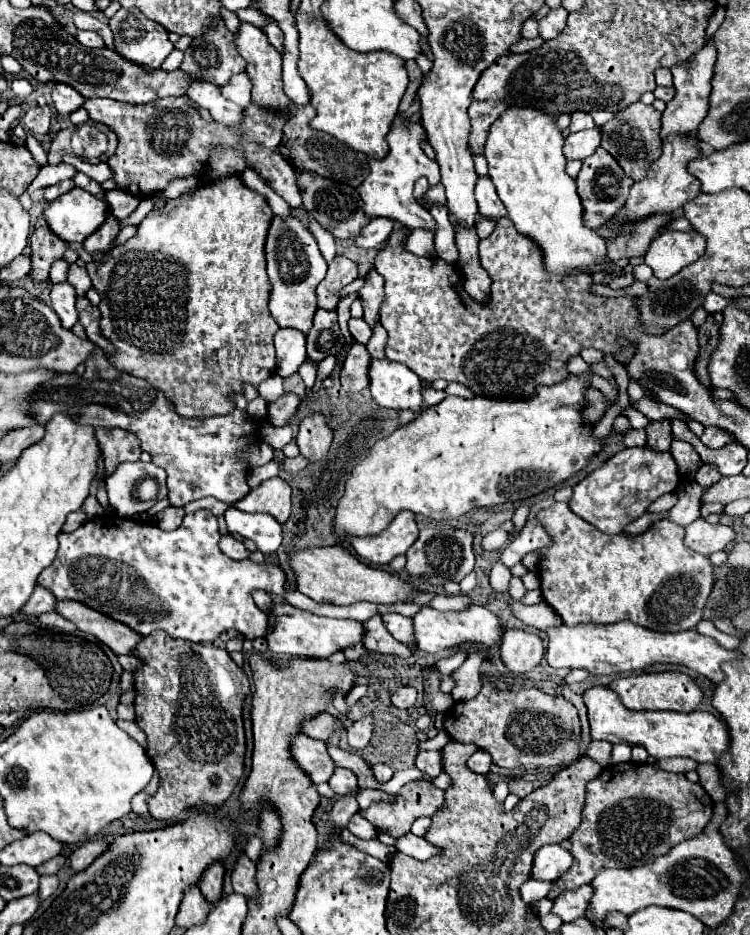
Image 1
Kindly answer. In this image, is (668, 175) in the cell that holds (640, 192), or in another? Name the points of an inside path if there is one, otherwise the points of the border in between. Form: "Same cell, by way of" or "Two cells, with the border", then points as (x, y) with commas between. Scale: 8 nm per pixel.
Same cell, by way of (656, 188)

